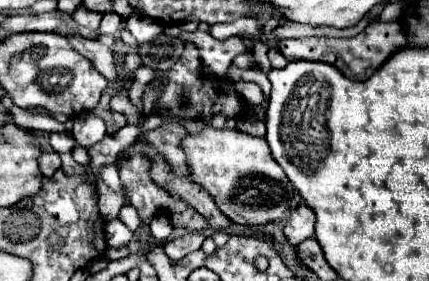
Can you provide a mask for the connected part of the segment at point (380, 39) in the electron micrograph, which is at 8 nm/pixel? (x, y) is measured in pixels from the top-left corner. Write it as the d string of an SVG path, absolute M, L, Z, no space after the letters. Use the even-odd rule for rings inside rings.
M374 19L360 35L346 37L346 39L332 39L332 37L304 37L304 39L282 39L280 41L280 51L288 61L322 61L328 65L334 65L340 69L346 77L366 81L370 73L380 69L388 59L394 49L408 47L406 33L402 31L398 21L380 21Z

